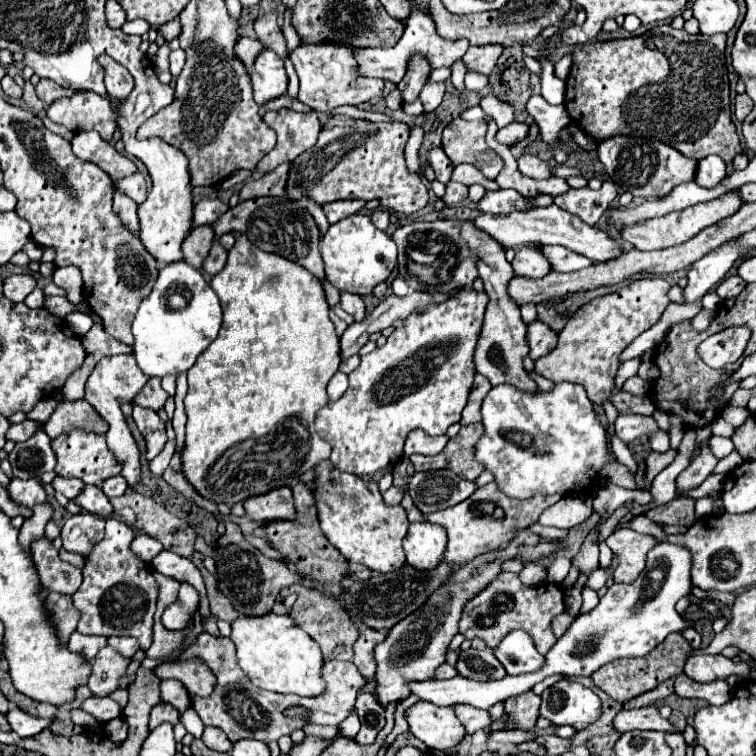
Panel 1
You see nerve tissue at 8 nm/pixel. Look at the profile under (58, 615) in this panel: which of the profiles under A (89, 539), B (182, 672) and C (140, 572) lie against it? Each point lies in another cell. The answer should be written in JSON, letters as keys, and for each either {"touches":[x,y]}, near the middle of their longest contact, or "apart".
{"A":"apart","B":"apart","C":{"touches":[78,609]}}

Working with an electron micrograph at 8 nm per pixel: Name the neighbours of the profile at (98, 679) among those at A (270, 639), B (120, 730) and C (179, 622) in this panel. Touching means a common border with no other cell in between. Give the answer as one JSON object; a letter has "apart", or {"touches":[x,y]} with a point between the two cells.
{"A":"apart","B":"apart","C":"apart"}

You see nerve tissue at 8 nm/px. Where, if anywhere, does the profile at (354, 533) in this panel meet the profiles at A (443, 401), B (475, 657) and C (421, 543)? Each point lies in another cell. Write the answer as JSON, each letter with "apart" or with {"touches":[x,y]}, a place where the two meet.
{"A":{"touches":[342,470]},"B":"apart","C":{"touches":[402,544]}}

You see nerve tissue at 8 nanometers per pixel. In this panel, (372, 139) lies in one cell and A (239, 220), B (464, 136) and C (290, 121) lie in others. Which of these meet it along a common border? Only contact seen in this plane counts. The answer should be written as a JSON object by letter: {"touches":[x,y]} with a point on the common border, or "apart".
{"A":{"touches":[292,198]},"B":"apart","C":{"touches":[308,148]}}

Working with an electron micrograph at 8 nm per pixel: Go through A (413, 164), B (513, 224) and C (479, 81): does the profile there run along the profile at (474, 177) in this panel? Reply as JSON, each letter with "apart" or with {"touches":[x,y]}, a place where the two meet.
{"A":"apart","B":"apart","C":"apart"}

